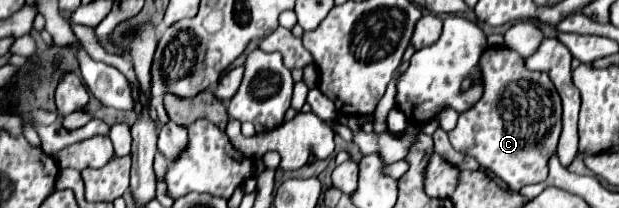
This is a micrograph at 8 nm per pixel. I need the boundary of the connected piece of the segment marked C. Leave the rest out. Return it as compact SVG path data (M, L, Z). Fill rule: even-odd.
M489 46L479 60L483 96L465 112L459 114L457 126L447 132L451 146L457 152L473 156L481 168L491 170L511 190L521 190L527 184L537 184L547 178L549 158L557 150L561 134L561 98L545 72L531 72L525 66L525 58L507 46Z

